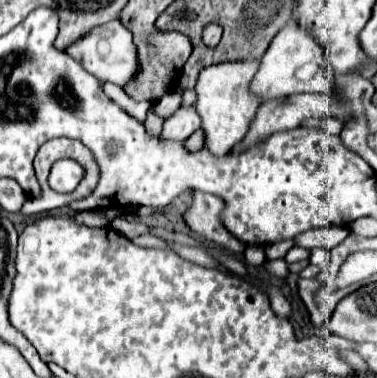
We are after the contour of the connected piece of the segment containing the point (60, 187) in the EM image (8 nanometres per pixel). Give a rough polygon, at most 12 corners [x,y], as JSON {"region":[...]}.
{"region":[[79,163],[57,167],[49,185],[57,193],[69,193],[79,185],[85,169]]}

